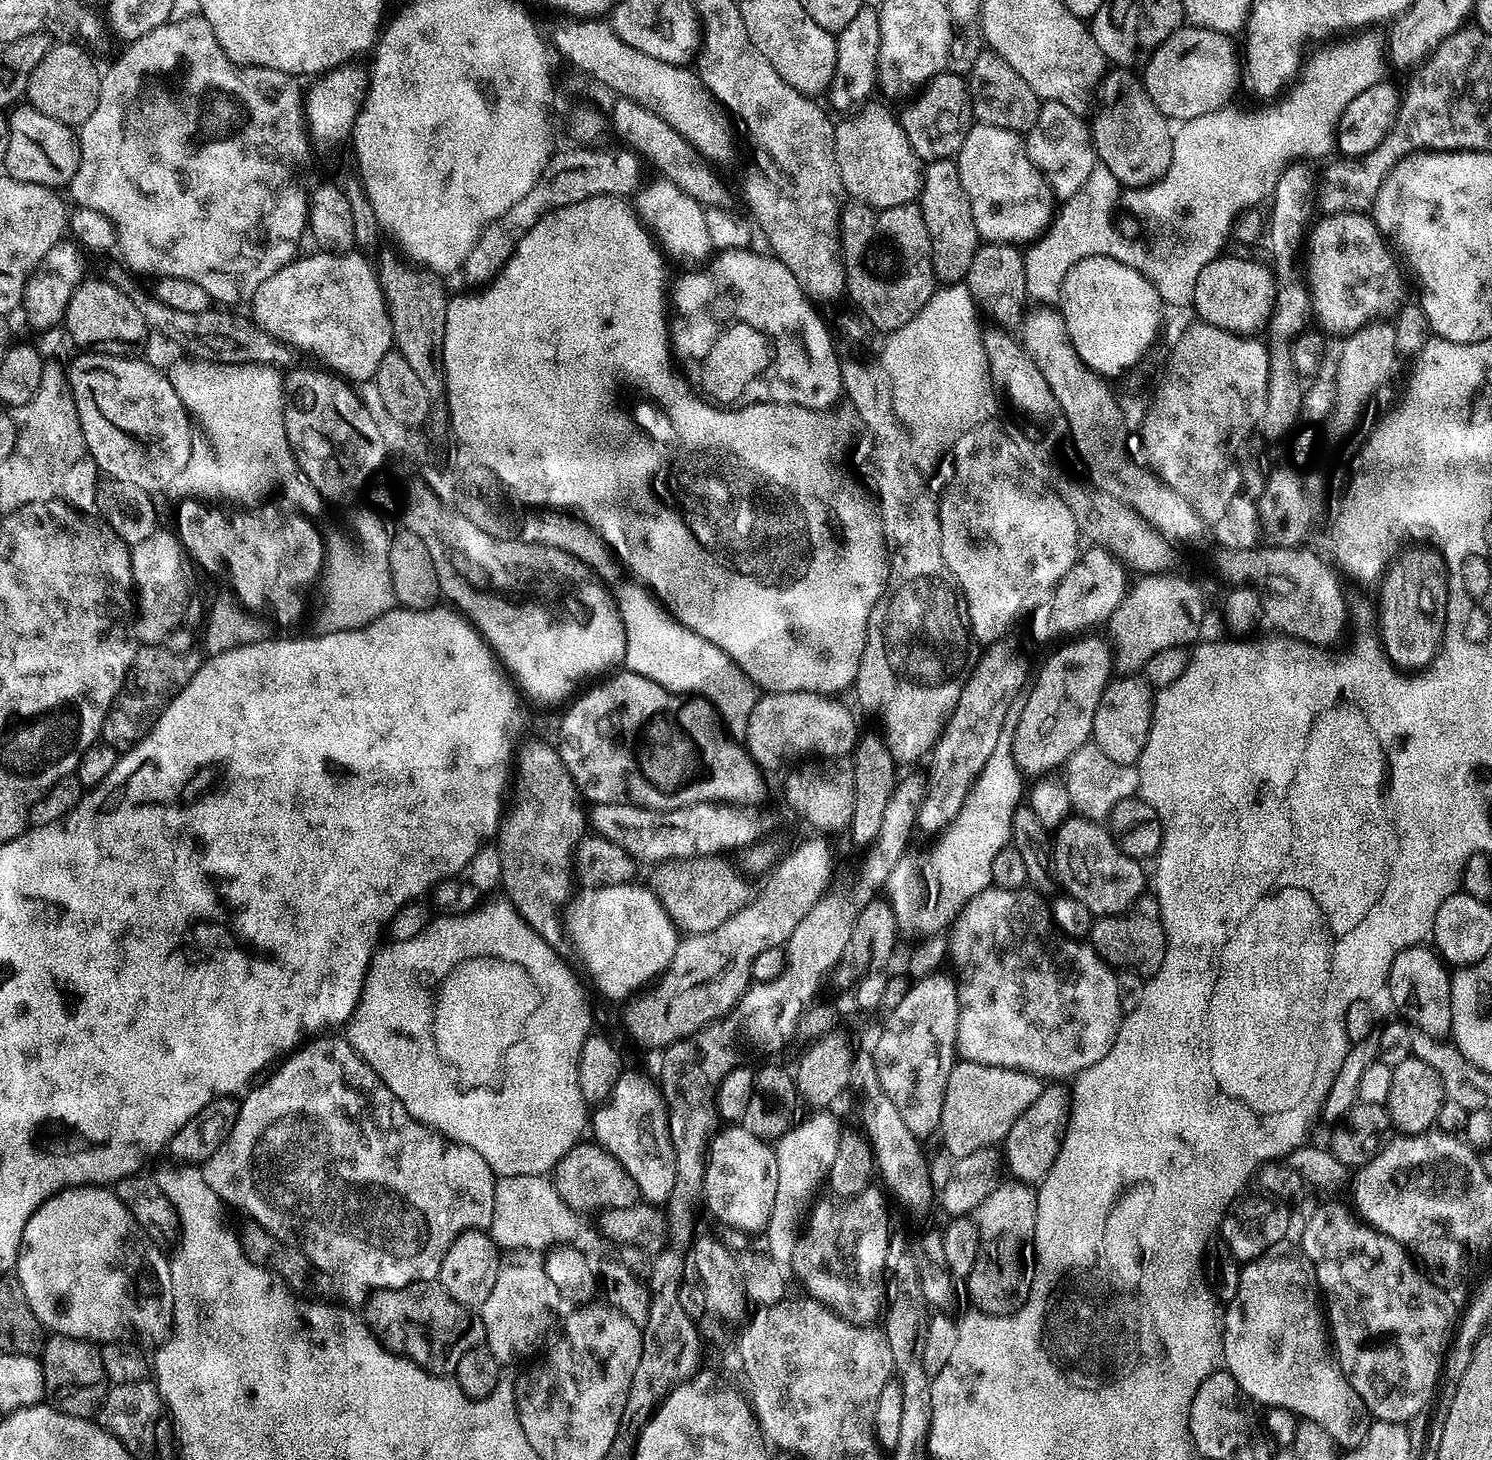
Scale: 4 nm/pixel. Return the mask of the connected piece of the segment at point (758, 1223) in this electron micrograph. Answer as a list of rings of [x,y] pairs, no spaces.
[[[742,1126],[721,1127],[713,1136],[704,1166],[703,1203],[720,1219],[721,1225],[747,1234],[765,1231],[777,1193],[775,1152],[775,1147],[769,1141],[759,1140]]]

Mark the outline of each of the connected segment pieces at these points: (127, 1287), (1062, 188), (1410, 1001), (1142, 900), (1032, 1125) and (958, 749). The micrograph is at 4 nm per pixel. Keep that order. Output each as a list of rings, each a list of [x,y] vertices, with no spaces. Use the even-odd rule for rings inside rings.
[[[85,1186],[82,1188],[67,1188],[57,1196],[52,1196],[39,1210],[26,1222],[26,1230],[22,1234],[20,1243],[20,1257],[16,1259],[14,1275],[20,1279],[20,1285],[24,1291],[26,1302],[30,1310],[42,1321],[45,1329],[61,1336],[87,1340],[97,1346],[109,1344],[115,1340],[139,1341],[141,1345],[159,1345],[168,1339],[170,1335],[170,1301],[172,1298],[172,1279],[170,1278],[169,1257],[163,1256],[161,1249],[138,1226],[136,1219],[130,1214],[130,1210],[118,1197],[115,1191],[108,1186]]]
[[[1045,100],[1038,110],[1038,122],[1026,134],[1026,147],[1030,162],[1048,179],[1052,195],[1063,202],[1071,198],[1080,186],[1090,168],[1097,161],[1096,150],[1092,146],[1092,133],[1085,117],[1066,110],[1062,102]]]
[[[1431,947],[1407,948],[1398,954],[1398,958],[1394,958],[1388,975],[1386,996],[1396,1003],[1397,1010],[1401,1012],[1397,1013],[1415,1031],[1441,1042],[1451,1037],[1450,972],[1443,959]]]
[[[1141,894],[1125,912],[1095,917],[1092,921],[1090,943],[1113,969],[1129,968],[1132,972],[1141,972],[1141,977],[1151,976],[1158,970],[1158,966],[1162,966],[1166,950],[1164,927],[1155,895]]]
[[[1052,1082],[1041,1087],[1038,1098],[1034,1098],[1034,1106],[1010,1126],[1008,1136],[1002,1142],[1002,1156],[1013,1177],[1025,1184],[1039,1185],[1045,1174],[1054,1166],[1054,1158],[1058,1158],[1060,1144],[1064,1141],[1064,1131],[1068,1125],[1068,1115],[1072,1109],[1072,1094],[1060,1082]]]
[[[997,642],[987,645],[983,649],[984,657],[977,664],[975,661],[971,665],[968,678],[962,686],[962,694],[958,694],[958,706],[954,706],[954,710],[944,721],[944,731],[940,733],[936,747],[930,753],[932,766],[928,770],[929,773],[926,774],[928,795],[924,797],[916,823],[921,829],[925,828],[926,831],[932,832],[931,834],[939,833],[945,824],[950,823],[956,817],[973,781],[980,776],[982,766],[986,764],[990,754],[994,752],[994,746],[1002,743],[1003,736],[1000,735],[1004,732],[1004,722],[1007,718],[1009,721],[1010,713],[1013,711],[1012,704],[1008,700],[1014,699],[1020,691],[1021,695],[1029,683],[1030,672],[1028,676],[1027,658],[1014,645],[1004,643]]]

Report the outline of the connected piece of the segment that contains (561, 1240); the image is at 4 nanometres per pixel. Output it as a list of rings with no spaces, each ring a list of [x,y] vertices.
[[[512,1175],[499,1177],[494,1190],[494,1211],[489,1235],[497,1247],[543,1250],[564,1244],[578,1232],[575,1209],[562,1202],[555,1183],[545,1175]]]

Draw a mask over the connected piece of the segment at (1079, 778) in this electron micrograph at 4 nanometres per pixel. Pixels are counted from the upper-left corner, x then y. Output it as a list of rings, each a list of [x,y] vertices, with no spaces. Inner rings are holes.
[[[1091,742],[1070,754],[1062,769],[1062,785],[1068,792],[1072,812],[1077,817],[1097,822],[1107,821],[1118,802],[1136,796],[1140,791],[1136,764],[1114,762],[1111,758],[1106,758],[1106,754],[1102,754],[1102,750],[1098,750],[1098,746]]]

